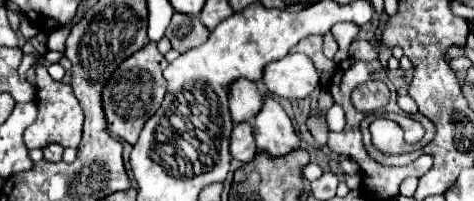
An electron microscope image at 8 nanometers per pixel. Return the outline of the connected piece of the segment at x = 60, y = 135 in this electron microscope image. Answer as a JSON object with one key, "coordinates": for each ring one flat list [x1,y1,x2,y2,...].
{"coordinates":[[37,63,37,97,35,103,39,107,37,121,25,131,27,149,43,149,49,143,59,143,63,147,79,147,83,135,83,111,71,91,69,85,57,83,51,79,47,69]]}

